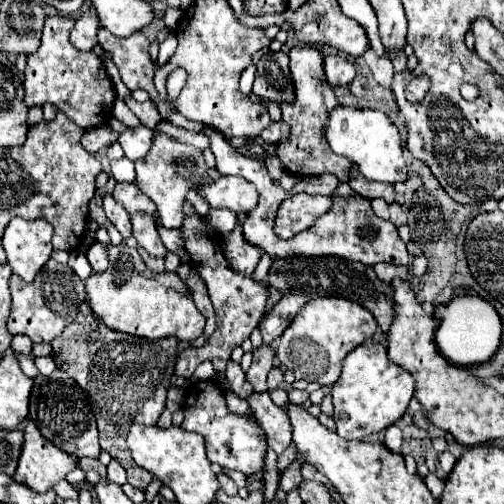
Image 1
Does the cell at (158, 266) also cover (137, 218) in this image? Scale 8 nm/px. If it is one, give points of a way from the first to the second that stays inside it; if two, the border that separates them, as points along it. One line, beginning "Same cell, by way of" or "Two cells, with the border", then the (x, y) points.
Two cells, with the border (138, 246), (143, 247), (150, 255), (153, 255), (154, 257), (164, 258)

